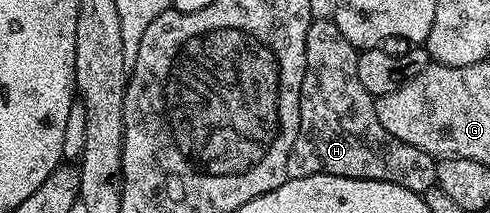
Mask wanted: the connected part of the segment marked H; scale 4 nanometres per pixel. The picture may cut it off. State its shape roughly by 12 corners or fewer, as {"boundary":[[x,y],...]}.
{"boundary":[[307,30],[294,180],[327,174],[424,194],[438,161],[383,130],[358,49]]}

